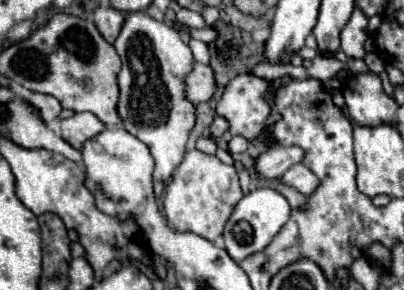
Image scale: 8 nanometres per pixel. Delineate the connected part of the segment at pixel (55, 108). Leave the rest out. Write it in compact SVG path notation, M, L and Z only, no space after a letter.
M32 93L32 95L28 97L28 103L32 103L32 105L42 113L42 119L44 119L44 121L58 119L58 115L60 115L60 111L62 111L60 101L56 101L56 97L44 95L44 93Z

